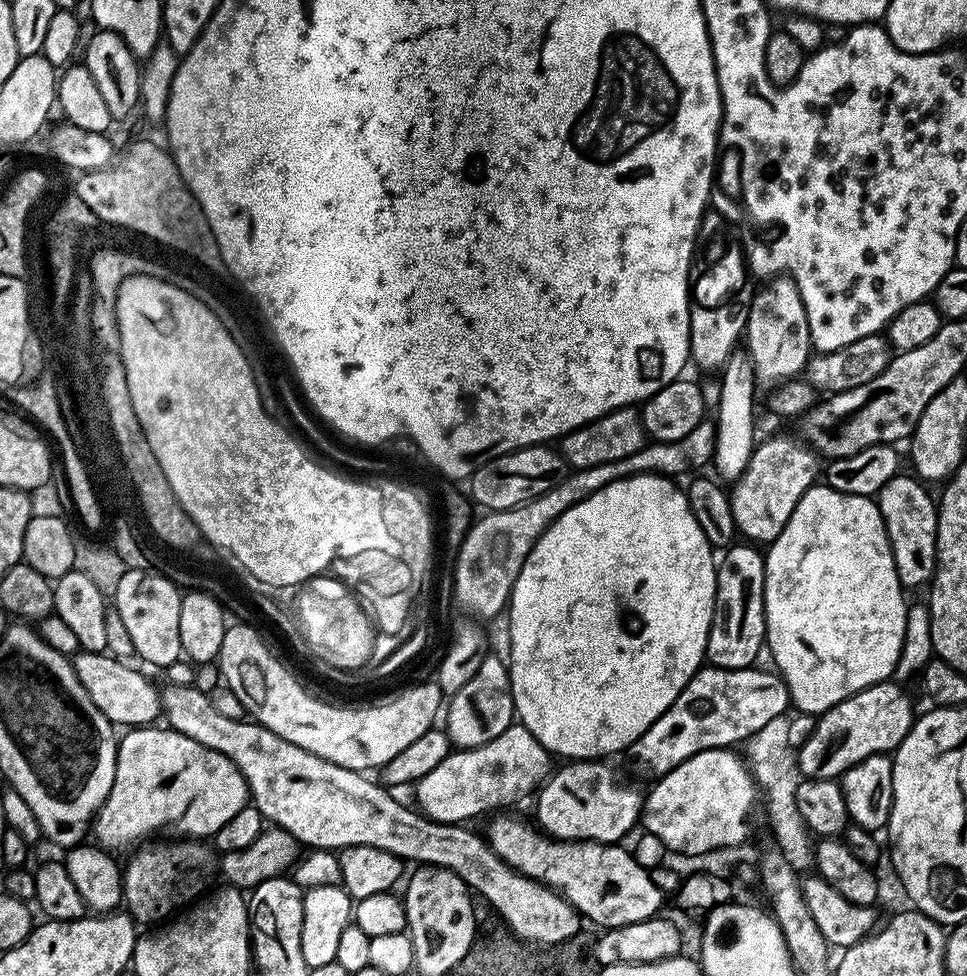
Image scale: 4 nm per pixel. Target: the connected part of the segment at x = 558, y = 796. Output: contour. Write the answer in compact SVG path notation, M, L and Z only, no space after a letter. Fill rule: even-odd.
M589 758L587 760L572 760L571 762L565 763L568 764L565 768L557 767L553 771L552 775L540 785L538 791L535 793L534 801L536 800L536 817L534 817L535 823L539 825L541 829L549 837L555 838L557 840L594 840L598 844L615 844L617 842L623 841L623 836L635 826L636 823L641 823L642 813L644 810L645 797L640 796L640 792L632 784L624 784L624 780L615 772L614 769L608 765L608 762L605 762L600 758Z

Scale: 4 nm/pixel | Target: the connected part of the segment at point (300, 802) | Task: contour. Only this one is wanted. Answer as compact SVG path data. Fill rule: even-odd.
M165 683L160 692L162 716L167 727L173 732L186 734L186 738L194 738L202 746L230 758L234 766L244 776L248 784L248 794L251 803L269 825L288 831L300 846L309 849L343 850L353 848L359 844L374 846L378 850L386 850L394 854L401 862L413 860L413 865L423 866L433 864L439 868L449 868L462 882L467 884L473 893L485 896L496 907L496 912L505 920L507 931L517 940L523 940L529 946L551 946L560 944L563 940L571 940L582 925L582 917L571 902L564 899L560 893L539 884L536 880L526 878L520 872L515 872L487 842L483 835L471 832L471 827L464 824L443 824L431 820L415 807L403 804L391 796L389 789L383 783L375 784L363 772L355 772L349 768L338 766L334 762L326 762L290 742L286 738L278 738L270 730L251 719L235 720L226 718L214 710L210 696L200 693L196 687L174 686Z

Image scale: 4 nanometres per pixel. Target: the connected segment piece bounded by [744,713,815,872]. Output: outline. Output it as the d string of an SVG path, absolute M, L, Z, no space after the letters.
M784 713L766 722L745 741L746 760L756 779L757 787L761 790L763 799L767 800L768 818L776 838L776 848L792 869L797 872L809 871L815 865L815 851L810 842L810 830L804 822L803 816L798 814L797 790L802 779L800 768L796 766L795 753L788 744L791 717Z

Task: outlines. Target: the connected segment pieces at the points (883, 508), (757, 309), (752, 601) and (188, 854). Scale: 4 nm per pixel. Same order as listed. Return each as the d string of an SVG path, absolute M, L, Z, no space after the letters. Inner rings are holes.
M899 473L886 482L877 493L876 501L886 526L899 580L903 587L911 589L910 587L927 585L931 581L932 573L935 572L939 509L933 496L931 498L925 490L927 487L917 477L905 474Z
M774 276L755 289L752 305L748 311L746 351L761 389L779 389L788 380L797 379L808 367L813 355L812 335L808 325L806 306L802 294L790 276Z
M748 542L733 543L718 560L716 570L716 609L708 635L706 660L717 668L751 668L758 650L765 647L764 556Z
M172 838L169 844L152 843L156 842L148 842L137 847L127 857L128 865L125 863L122 868L124 881L122 900L126 905L126 911L141 925L148 924L144 926L167 921L177 910L191 905L201 895L199 892L207 886L208 879L214 874L216 876L218 872L217 853L211 847L208 849L204 845L207 843L199 839Z

